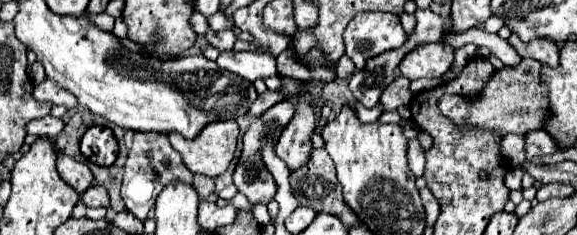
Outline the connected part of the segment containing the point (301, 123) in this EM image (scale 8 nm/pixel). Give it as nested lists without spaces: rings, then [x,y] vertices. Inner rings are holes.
[[[307,79],[299,87],[297,93],[297,111],[287,125],[287,129],[281,133],[275,153],[279,159],[285,161],[289,171],[295,171],[299,167],[305,167],[311,159],[311,135],[315,133],[317,125],[317,101],[321,99],[321,91],[327,85],[327,81]]]

